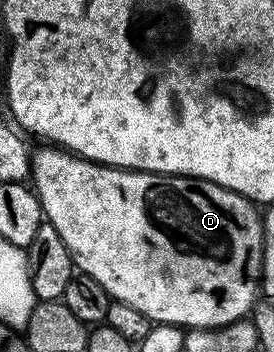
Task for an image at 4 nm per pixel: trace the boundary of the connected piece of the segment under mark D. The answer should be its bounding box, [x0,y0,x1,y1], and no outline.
[30,145,258,329]

